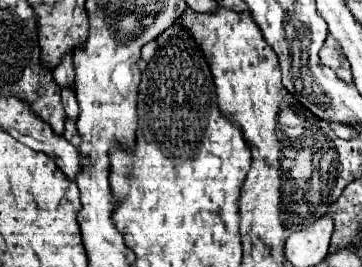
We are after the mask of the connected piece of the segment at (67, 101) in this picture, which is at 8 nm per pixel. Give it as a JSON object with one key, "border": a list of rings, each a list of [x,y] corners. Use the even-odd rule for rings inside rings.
{"border":[[[70,88],[62,90],[62,106],[66,110],[66,118],[68,120],[76,120],[78,118],[78,102],[76,102],[74,90],[70,90]]]}

